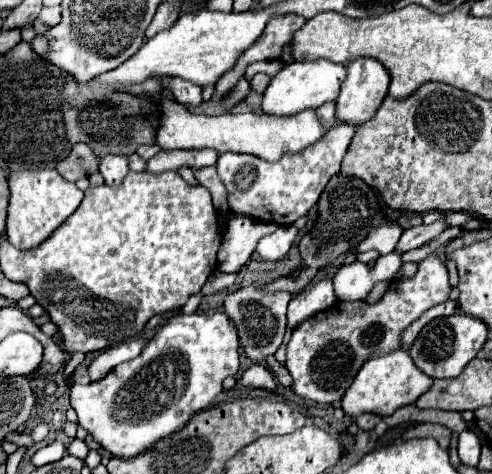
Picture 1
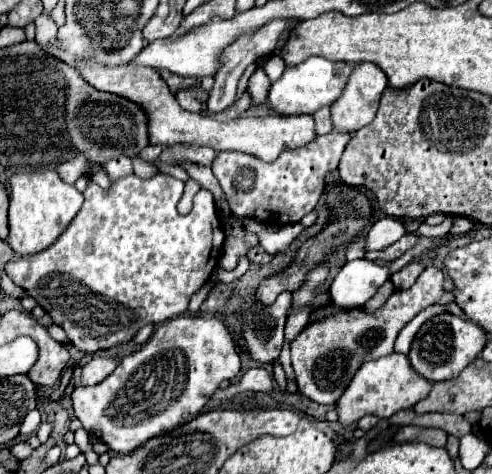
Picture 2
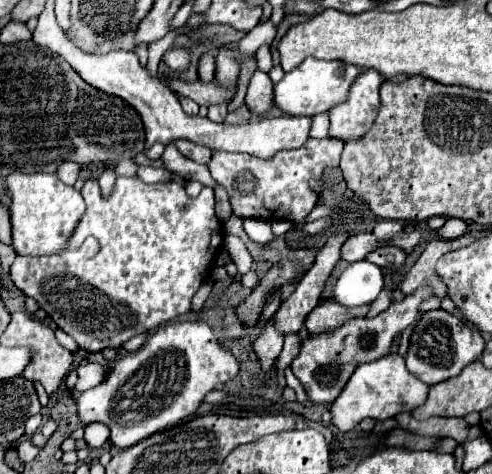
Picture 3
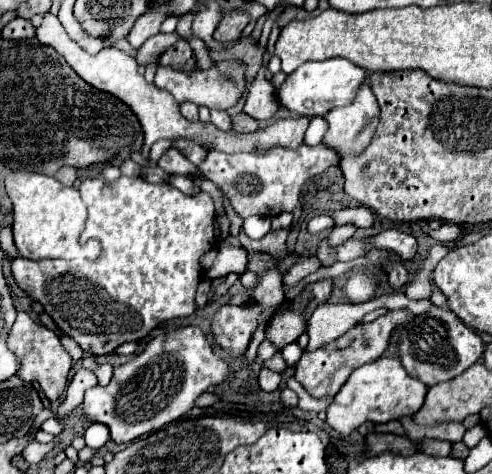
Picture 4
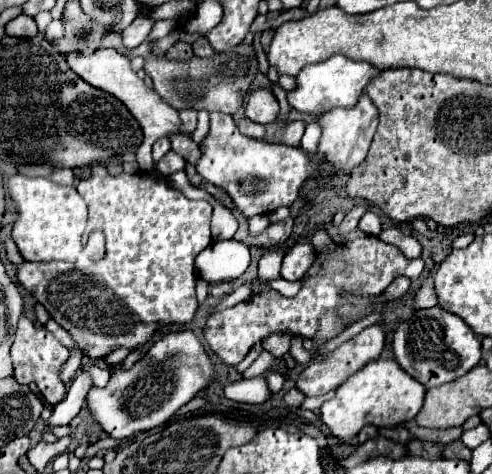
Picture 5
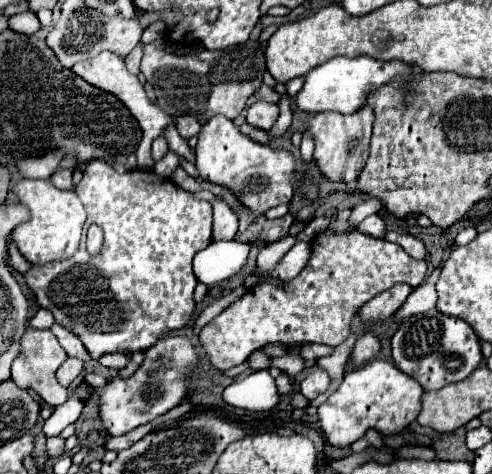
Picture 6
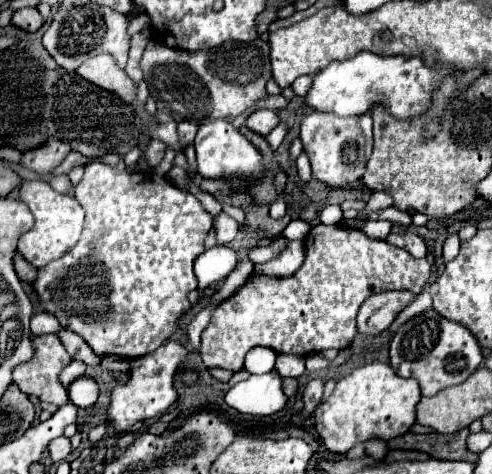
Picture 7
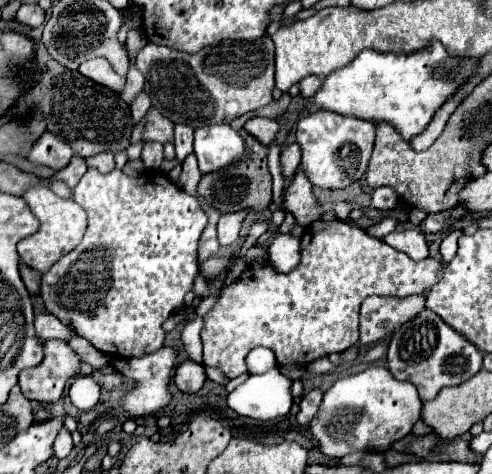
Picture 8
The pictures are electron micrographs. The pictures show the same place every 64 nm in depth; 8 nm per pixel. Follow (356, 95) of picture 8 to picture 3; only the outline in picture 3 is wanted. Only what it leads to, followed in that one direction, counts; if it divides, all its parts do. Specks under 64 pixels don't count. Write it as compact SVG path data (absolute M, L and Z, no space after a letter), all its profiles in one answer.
M306 58L300 66L286 72L278 84L274 84L274 104L284 114L292 114L292 116L314 116L320 112L328 112L332 106L346 100L348 88L358 74L360 74L358 66L340 60Z

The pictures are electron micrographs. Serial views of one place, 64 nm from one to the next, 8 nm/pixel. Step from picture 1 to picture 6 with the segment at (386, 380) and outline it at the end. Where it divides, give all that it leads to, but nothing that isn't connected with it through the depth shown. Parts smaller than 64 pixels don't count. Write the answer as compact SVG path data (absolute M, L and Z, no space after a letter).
M372 360L362 368L348 372L338 390L318 406L320 426L326 440L340 448L356 442L368 428L376 428L380 434L396 434L416 420L422 408L422 394L424 388L408 374L400 372L392 362Z

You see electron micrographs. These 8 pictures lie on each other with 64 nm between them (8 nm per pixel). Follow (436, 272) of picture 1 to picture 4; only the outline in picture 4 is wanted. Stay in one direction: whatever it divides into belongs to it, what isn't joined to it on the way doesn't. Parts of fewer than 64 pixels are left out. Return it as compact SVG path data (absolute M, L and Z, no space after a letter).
M408 308L388 310L384 316L376 318L374 322L356 324L348 332L344 332L340 338L320 346L312 352L304 350L302 358L296 364L294 378L306 388L306 392L310 396L314 396L314 398L334 398L338 394L338 390L344 386L344 382L348 380L348 376L352 374L352 370L380 358L384 354L384 350L388 348L392 332L400 326L406 326L410 320L412 320L412 314L408 312Z

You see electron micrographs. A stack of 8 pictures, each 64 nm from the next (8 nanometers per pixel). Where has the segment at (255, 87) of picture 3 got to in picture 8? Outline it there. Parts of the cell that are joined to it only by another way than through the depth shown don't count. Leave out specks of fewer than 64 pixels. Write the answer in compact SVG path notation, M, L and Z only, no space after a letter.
M254 116L254 118L250 118L246 124L244 124L244 128L248 130L248 132L252 132L252 136L256 136L262 144L270 144L272 142L272 138L276 136L276 132L278 132L278 122L274 120L274 118L266 118L266 116Z

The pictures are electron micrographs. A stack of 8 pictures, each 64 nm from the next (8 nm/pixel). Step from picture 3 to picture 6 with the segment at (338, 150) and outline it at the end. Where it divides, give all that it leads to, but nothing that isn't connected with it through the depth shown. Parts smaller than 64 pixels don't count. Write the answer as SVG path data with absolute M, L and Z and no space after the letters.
M220 114L212 116L198 134L196 168L200 172L200 178L234 190L242 206L250 208L256 214L264 214L266 210L278 204L288 204L292 200L298 162L300 158L294 152L270 148L250 140L248 136L238 132L238 126L234 126L232 120Z

